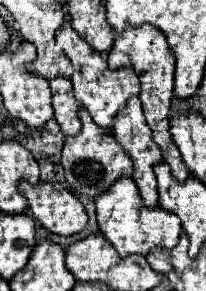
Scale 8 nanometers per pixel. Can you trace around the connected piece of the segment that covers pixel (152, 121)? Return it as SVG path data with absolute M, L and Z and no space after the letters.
M143 24L137 28L127 28L125 32L121 32L113 44L113 48L107 54L107 62L111 68L121 68L125 64L131 64L133 70L137 72L139 80L141 80L141 102L143 102L143 112L147 118L147 124L153 130L153 140L159 144L161 152L163 152L163 160L171 166L173 176L177 180L187 180L189 176L189 168L185 166L181 152L177 150L171 132L169 132L169 108L171 108L171 96L173 96L173 74L175 74L175 56L171 52L171 46L165 38L165 34L151 26L151 24Z

